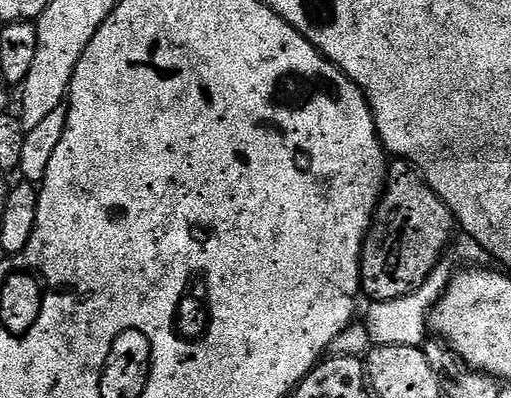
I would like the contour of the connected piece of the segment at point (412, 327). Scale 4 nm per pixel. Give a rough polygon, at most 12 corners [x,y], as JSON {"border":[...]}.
{"border":[[459,232],[438,265],[400,299],[370,301],[371,346],[422,347],[430,311],[460,267],[488,255]]}

